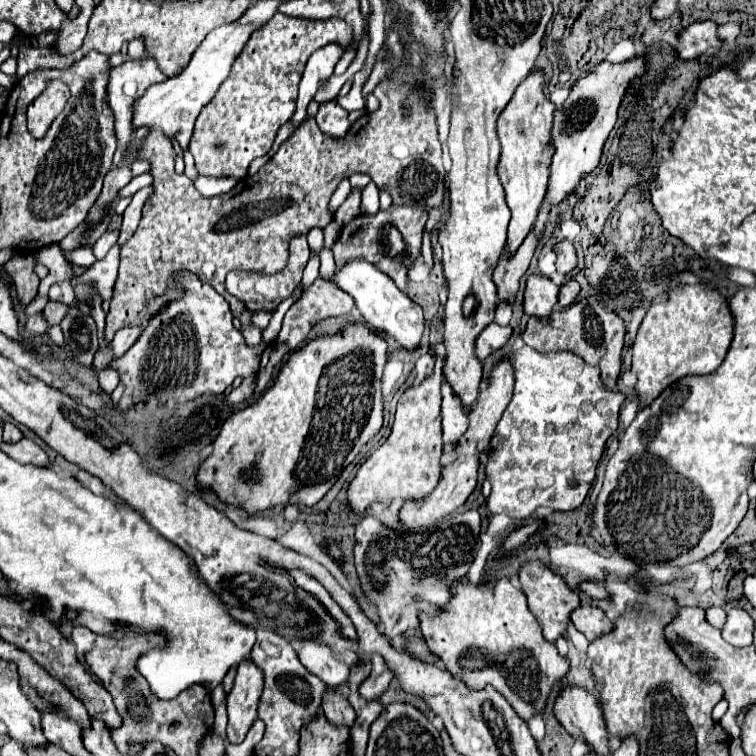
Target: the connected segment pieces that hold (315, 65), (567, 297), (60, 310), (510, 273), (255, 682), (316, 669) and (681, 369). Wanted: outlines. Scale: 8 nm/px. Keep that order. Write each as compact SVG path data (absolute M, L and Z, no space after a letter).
M328 44L322 50L314 52L312 58L306 64L302 82L300 82L300 94L298 94L298 110L292 118L292 122L302 122L306 118L306 106L308 102L314 98L316 90L318 90L318 82L320 80L328 80L332 76L332 70L336 66L336 62L340 60L340 56L346 50L336 46L336 44Z
M568 280L566 284L562 284L558 296L558 308L568 308L576 300L578 292L580 292L580 284L576 280Z
M48 302L46 308L44 308L44 314L46 314L50 326L60 324L62 318L66 316L66 312L68 312L68 306L64 306L64 304L60 304L60 302Z
M530 232L510 260L506 256L506 250L500 256L500 262L498 262L498 266L494 270L494 278L492 278L496 288L498 288L498 300L500 302L508 302L510 298L514 298L518 294L520 278L528 270L528 264L530 264L530 258L534 254L534 248L536 248L538 240L540 238L534 232Z
M246 660L238 666L234 688L228 696L228 742L240 744L246 738L248 728L256 720L256 708L260 700L260 692L264 688L262 670L256 668L254 662Z
M292 638L292 642L298 642L296 652L300 654L300 662L312 674L316 674L328 686L346 684L350 668L342 660L342 656L338 652L334 652L328 644L312 640L312 638Z
M704 284L668 290L668 300L652 304L646 312L632 346L632 372L638 376L636 392L646 406L674 380L690 374L714 372L732 342L734 316L728 298Z

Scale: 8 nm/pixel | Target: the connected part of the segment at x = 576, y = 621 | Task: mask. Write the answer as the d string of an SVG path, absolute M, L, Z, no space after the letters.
M582 606L576 608L570 616L572 624L578 632L582 632L588 640L596 640L596 636L602 636L612 630L612 622L606 618L606 614L596 606Z

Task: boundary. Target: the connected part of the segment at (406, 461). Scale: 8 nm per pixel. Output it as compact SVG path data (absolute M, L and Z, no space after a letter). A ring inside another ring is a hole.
M436 356L432 374L418 386L408 388L396 408L394 426L390 438L360 466L356 478L348 488L348 504L356 512L366 512L366 508L378 500L390 504L394 498L424 498L428 496L440 480L440 454L442 454L442 426L440 426L440 404L442 404L442 366L444 356Z

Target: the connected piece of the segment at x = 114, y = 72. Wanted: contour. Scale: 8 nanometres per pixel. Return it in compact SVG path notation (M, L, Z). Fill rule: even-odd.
M152 56L128 60L122 66L110 70L108 100L116 116L118 150L122 154L126 152L132 136L132 104L146 92L146 88L164 80L166 74L162 74Z

